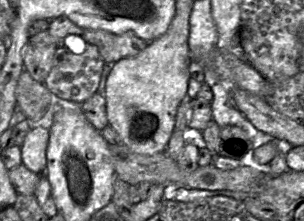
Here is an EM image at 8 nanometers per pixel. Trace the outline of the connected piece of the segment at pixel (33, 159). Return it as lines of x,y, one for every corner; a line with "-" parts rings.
38,126
31,128
21,146
22,164
38,175
46,171
48,143
49,129

